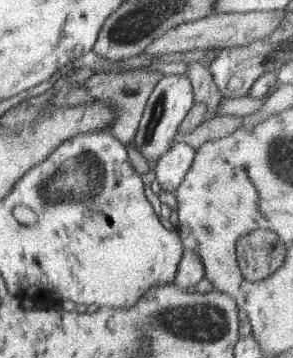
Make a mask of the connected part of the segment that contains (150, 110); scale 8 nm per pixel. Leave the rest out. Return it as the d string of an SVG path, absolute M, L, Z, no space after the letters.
M187 74L163 76L157 82L146 103L137 133L133 137L133 148L144 157L159 159L172 147L175 133L177 129L181 129L194 100L192 83Z

